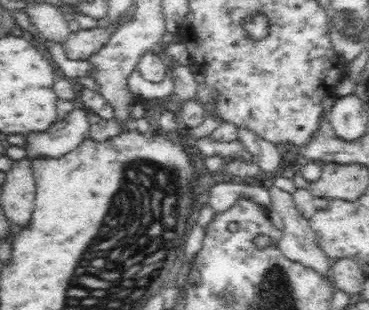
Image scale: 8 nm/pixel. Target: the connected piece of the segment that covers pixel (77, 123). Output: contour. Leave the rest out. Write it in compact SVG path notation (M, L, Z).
M75 103L74 108L62 122L56 122L46 132L30 133L26 136L27 156L61 155L72 150L81 140L84 140L90 130L91 110L83 104Z

